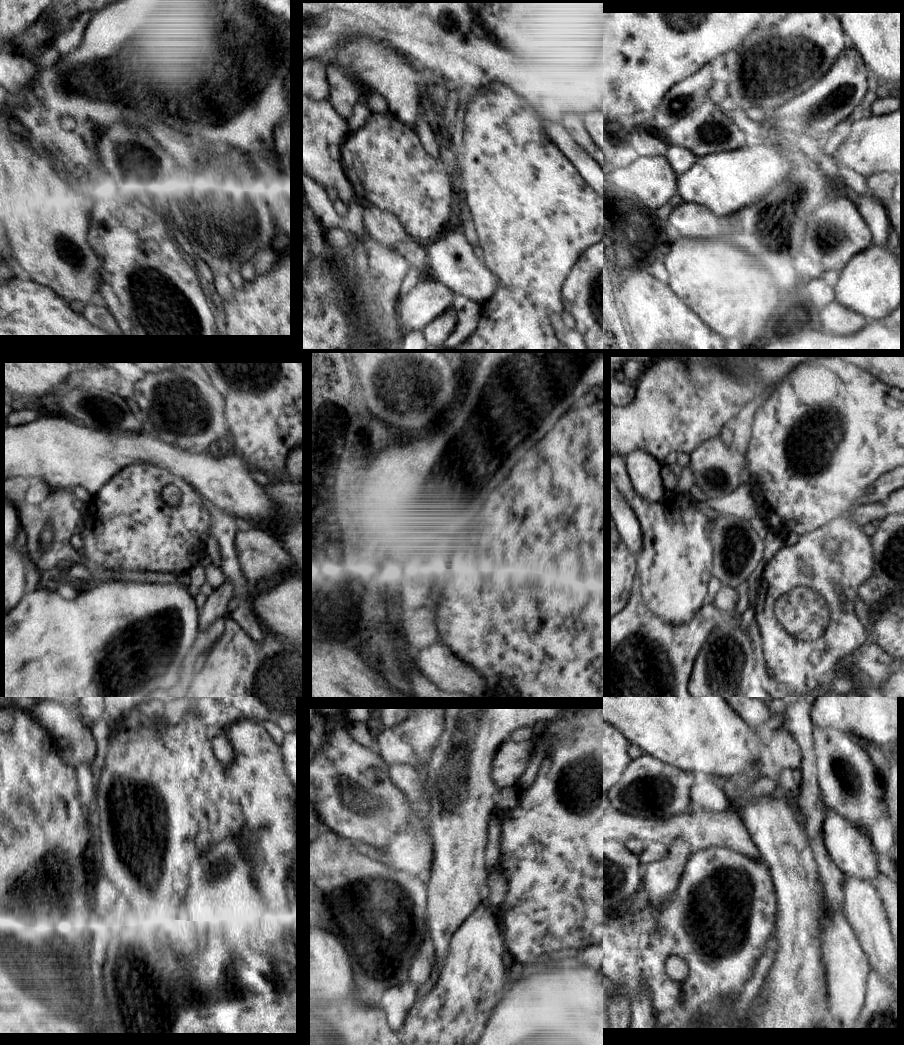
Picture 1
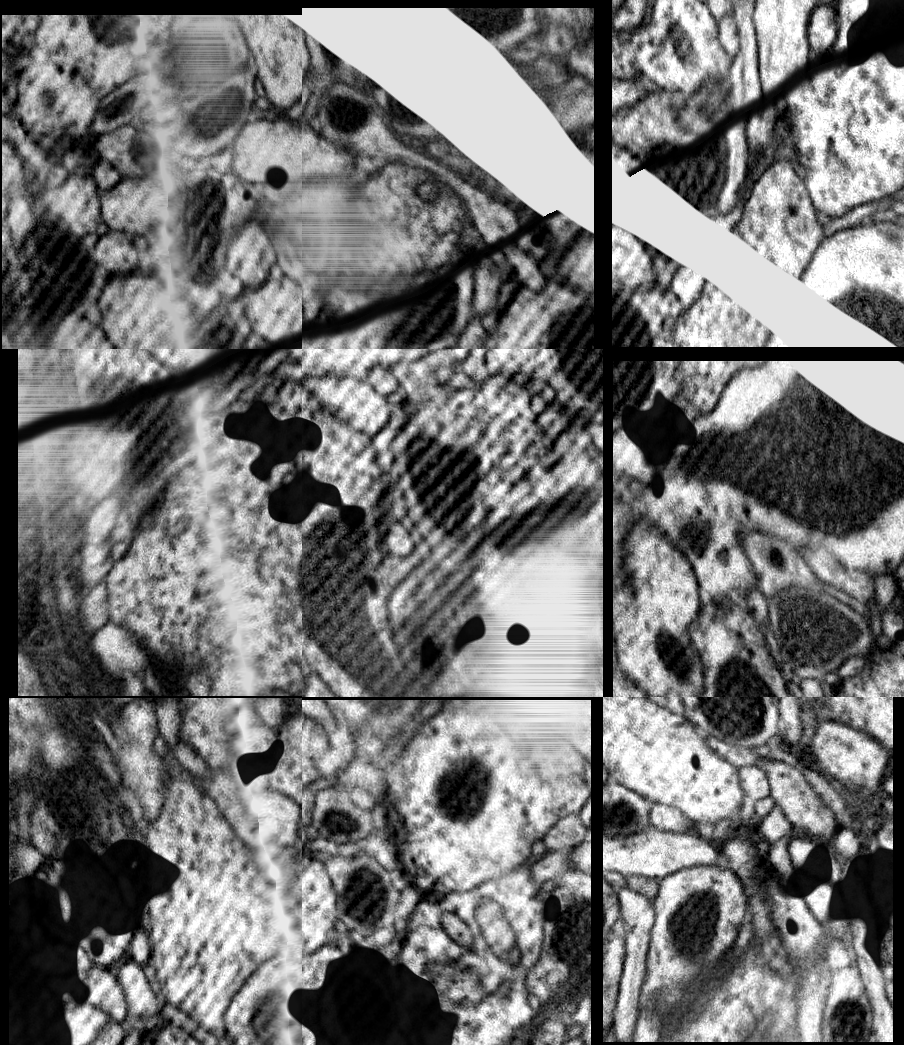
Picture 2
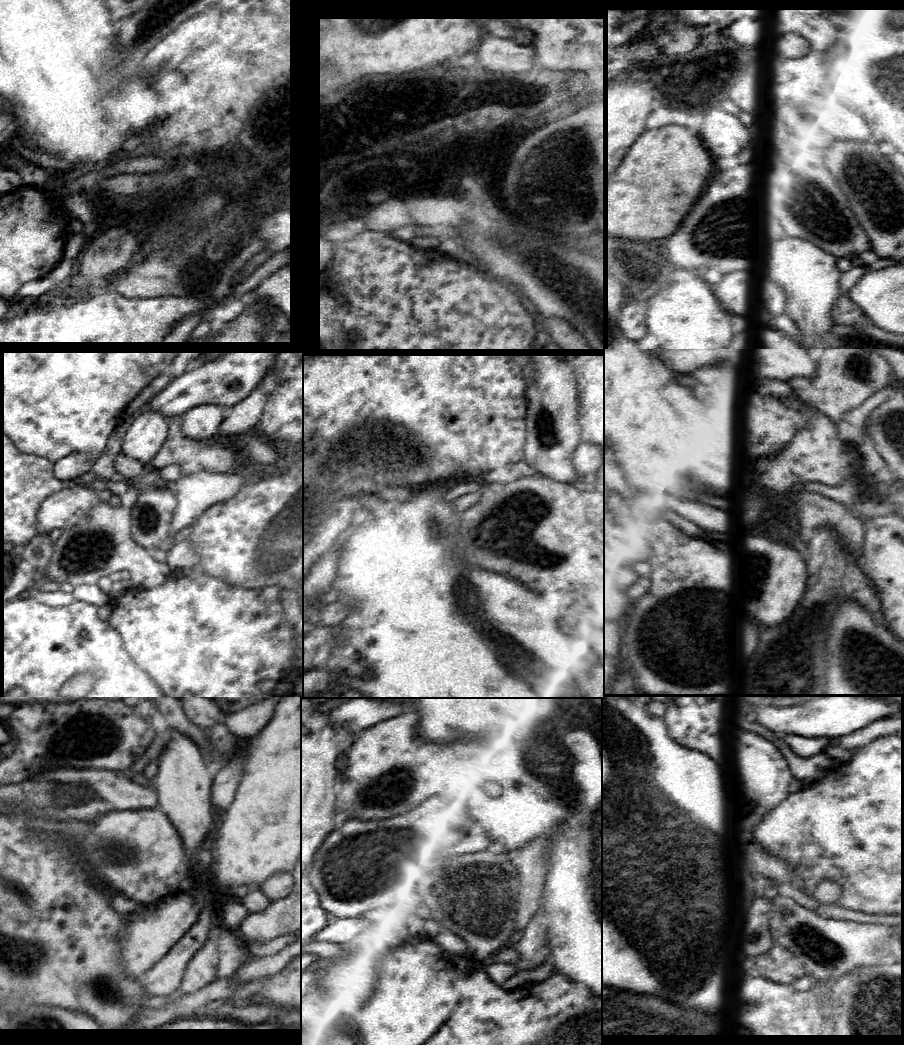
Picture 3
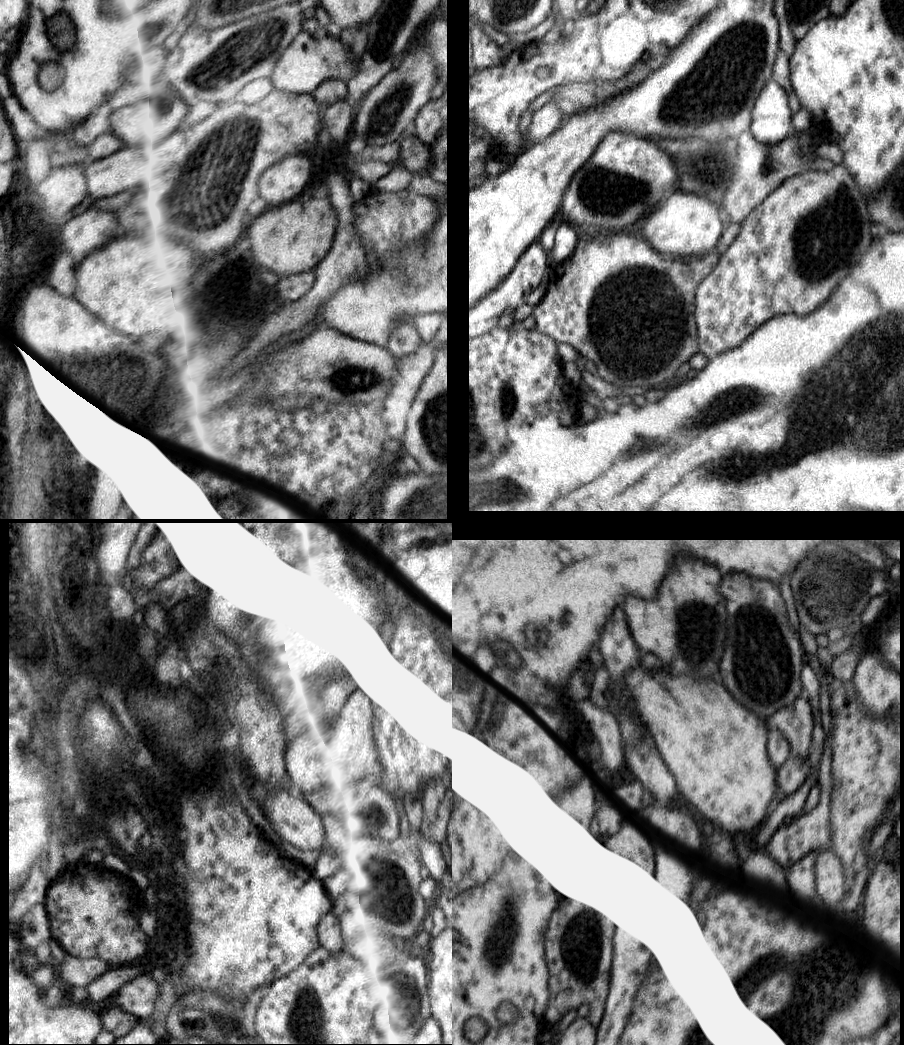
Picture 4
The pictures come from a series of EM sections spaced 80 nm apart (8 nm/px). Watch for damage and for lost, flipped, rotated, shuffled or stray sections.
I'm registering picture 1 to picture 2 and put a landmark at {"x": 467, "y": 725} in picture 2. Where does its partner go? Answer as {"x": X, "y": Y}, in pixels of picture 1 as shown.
{"x": 816, "y": 387}

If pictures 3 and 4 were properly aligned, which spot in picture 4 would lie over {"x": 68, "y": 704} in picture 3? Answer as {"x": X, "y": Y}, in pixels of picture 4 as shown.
{"x": 545, "y": 955}

